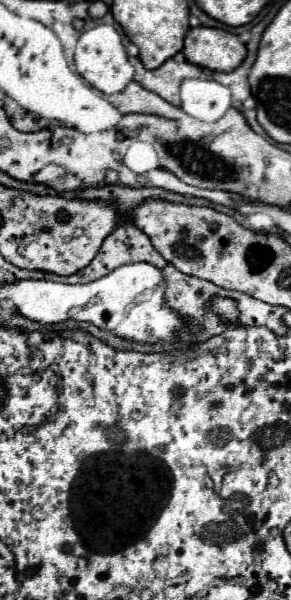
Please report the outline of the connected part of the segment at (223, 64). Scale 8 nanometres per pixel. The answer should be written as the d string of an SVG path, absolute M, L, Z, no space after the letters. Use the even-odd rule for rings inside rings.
M197 26L187 32L183 54L187 62L201 68L231 72L235 66L239 66L239 62L243 62L247 48L227 30Z

